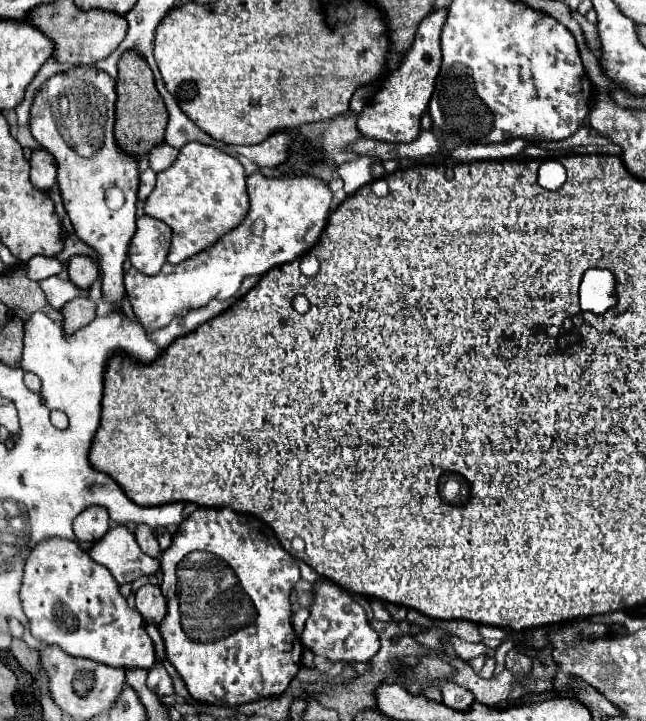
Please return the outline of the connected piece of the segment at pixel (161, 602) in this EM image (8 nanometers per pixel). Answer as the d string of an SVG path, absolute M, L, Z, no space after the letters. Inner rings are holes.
M150 583L140 587L136 607L138 607L138 613L144 617L146 625L150 625L150 623L160 625L160 621L166 615L166 599L164 599L160 587L150 585Z

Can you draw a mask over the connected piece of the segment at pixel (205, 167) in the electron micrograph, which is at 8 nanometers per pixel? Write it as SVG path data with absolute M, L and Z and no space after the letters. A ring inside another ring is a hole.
M186 143L176 161L158 173L158 181L144 211L164 221L172 229L168 263L182 263L212 247L228 231L236 229L248 215L250 199L246 193L246 173L242 163L228 153L202 143Z

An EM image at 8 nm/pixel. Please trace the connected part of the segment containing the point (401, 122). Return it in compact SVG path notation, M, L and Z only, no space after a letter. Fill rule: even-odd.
M440 9L430 13L420 23L416 41L406 51L402 63L380 81L378 91L374 91L374 95L366 101L362 113L358 115L356 129L360 131L362 137L384 143L410 143L420 135L420 119L428 107L436 75L440 71L440 61L442 61L440 33L444 21L446 21L446 9Z

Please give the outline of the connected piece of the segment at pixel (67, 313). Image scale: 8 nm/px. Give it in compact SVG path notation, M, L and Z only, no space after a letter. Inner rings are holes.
M76 297L64 305L62 315L66 333L74 333L76 329L86 327L96 317L96 303L86 297Z

